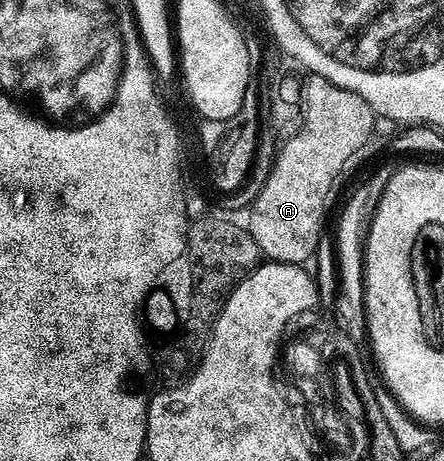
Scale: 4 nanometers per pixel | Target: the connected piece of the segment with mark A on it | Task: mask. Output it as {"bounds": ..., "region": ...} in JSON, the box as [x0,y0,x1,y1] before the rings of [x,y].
{"bounds":[249,75,375,264],"region":[[[310,75],[305,80],[302,89],[302,105],[304,121],[300,133],[285,140],[278,151],[278,160],[270,167],[270,172],[261,180],[255,197],[255,212],[253,222],[249,228],[250,236],[256,241],[259,252],[267,260],[275,263],[305,264],[306,258],[313,256],[318,249],[324,231],[318,228],[318,223],[328,223],[326,206],[330,203],[330,194],[334,191],[334,182],[343,174],[343,164],[347,158],[364,141],[368,140],[368,133],[373,129],[375,119],[374,110],[356,93],[348,89],[340,89],[340,85],[332,85],[319,75]]]}

